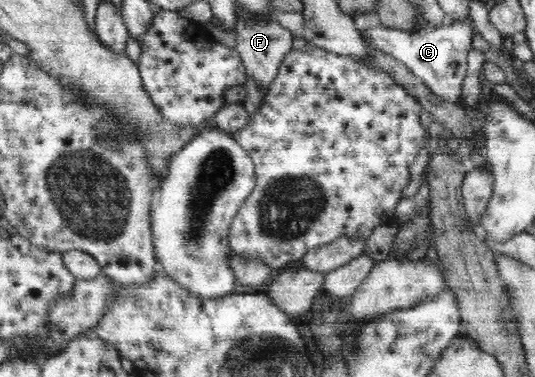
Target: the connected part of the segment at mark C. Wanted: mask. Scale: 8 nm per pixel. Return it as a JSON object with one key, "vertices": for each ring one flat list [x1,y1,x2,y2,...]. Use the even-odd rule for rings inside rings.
{"vertices":[[358,16,353,23,362,40,370,42,370,46,374,46,376,50,403,63,440,99,459,105,461,89,467,73,468,52,473,49,475,39,475,26,472,20,468,18,466,21,447,21,440,27,428,28,420,32,407,32,382,25,372,27,372,25,366,25,366,16]]}

